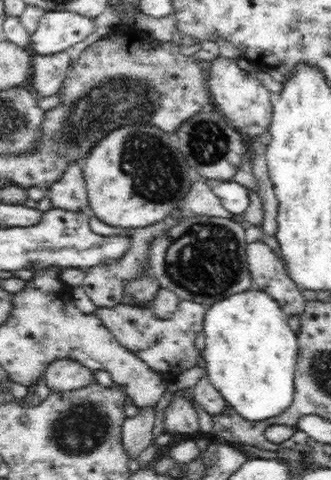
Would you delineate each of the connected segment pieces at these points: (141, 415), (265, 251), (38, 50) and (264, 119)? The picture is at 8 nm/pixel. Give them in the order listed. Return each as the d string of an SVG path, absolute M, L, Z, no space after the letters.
M155 406L141 408L137 416L127 418L122 427L122 438L130 458L138 457L147 446L150 446L154 438L154 428L156 428Z
M259 240L248 243L245 254L254 286L270 294L289 317L301 315L307 301L285 274L284 265L276 252Z
M72 11L45 12L29 42L36 55L56 54L84 42L96 28L95 17Z
M221 55L205 64L208 73L207 90L214 94L214 104L222 110L222 114L230 122L234 129L245 138L267 136L273 113L272 101L274 95L266 89L260 80L256 80L252 74L242 70L234 59Z

